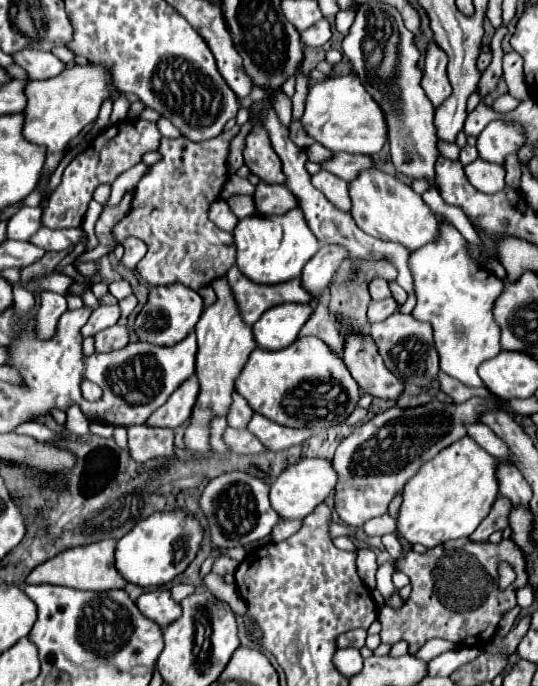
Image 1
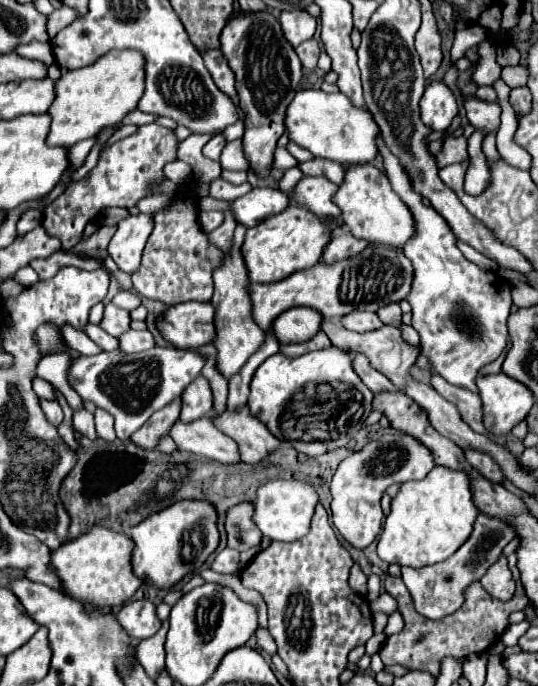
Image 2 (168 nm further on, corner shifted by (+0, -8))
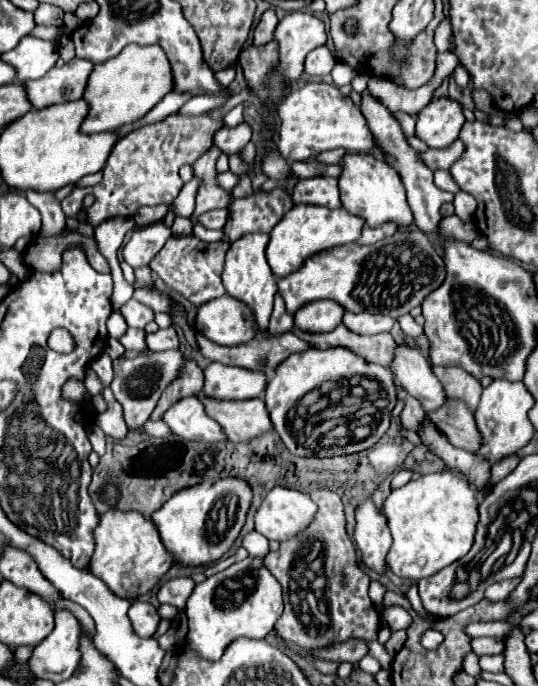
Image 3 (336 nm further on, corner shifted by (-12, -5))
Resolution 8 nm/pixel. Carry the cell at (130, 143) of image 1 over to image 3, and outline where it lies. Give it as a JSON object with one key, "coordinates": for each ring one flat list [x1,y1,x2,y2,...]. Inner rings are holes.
{"coordinates":[[170,115,160,123,144,125,126,137,118,139,112,147,104,167,104,179,94,187,76,187,62,203,66,217,78,217,80,211,86,215,86,223,96,227,110,217,132,217,142,205,172,205,182,189,178,169,186,163,194,163,214,143,214,131,222,127,222,121,212,121,206,115],[86,193,96,197,94,205,84,209,82,199]]}

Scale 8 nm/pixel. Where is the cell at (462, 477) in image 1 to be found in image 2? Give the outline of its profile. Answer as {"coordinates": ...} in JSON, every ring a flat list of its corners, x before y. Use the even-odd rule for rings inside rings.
{"coordinates":[[434,466,426,478,418,482,404,482,390,502,390,514,378,540,378,556,386,564,400,564,410,568,432,566,448,560,460,544,472,534,476,520,476,506,472,506,468,492,468,476,456,470]]}

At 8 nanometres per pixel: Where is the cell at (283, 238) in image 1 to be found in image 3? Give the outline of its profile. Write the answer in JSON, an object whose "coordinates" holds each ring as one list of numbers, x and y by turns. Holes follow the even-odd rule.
{"coordinates":[[294,205,282,221,270,231,270,243,266,247,266,259,276,277,290,275,292,271,298,271,302,263,320,251,354,243,360,237,360,231,364,227,364,219,348,213,346,209,326,209,318,205]]}

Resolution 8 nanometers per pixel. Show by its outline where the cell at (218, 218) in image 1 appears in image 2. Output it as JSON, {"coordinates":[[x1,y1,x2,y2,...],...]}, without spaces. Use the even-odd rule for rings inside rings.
{"coordinates":[[200,212,198,216,200,216,200,228,202,228,204,232,216,230,216,228,222,224,222,220,224,220,222,212]]}

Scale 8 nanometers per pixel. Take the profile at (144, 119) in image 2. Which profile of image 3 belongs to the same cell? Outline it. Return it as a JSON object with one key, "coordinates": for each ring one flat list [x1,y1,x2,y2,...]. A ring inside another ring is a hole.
{"coordinates":[[212,93,212,95,200,95,200,97,190,99,186,105,182,105,180,111,178,111,178,115,200,115,200,113,206,113,206,111,222,105,224,101,226,101,224,95,216,95,216,93]]}

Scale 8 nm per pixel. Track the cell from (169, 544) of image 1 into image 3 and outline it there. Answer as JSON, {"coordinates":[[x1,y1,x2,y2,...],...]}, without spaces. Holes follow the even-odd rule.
{"coordinates":[[240,479,204,481,200,485,182,489,172,495,154,515,152,521,160,533,164,547,172,553,176,563,198,567,218,561,236,541,248,507,252,501,250,487]]}

